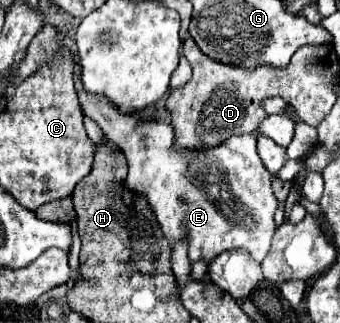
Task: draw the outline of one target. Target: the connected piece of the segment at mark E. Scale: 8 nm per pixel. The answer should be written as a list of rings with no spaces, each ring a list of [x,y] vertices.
[[[75,73],[75,87],[77,87],[85,115],[91,117],[101,127],[101,131],[123,149],[123,155],[129,163],[129,175],[125,179],[125,187],[131,193],[147,199],[147,203],[149,203],[149,207],[151,207],[151,211],[153,211],[153,215],[171,247],[177,241],[187,239],[191,263],[203,259],[209,265],[217,255],[221,255],[223,251],[231,251],[231,249],[245,249],[257,263],[263,261],[263,257],[269,251],[275,227],[277,227],[273,221],[273,215],[275,215],[279,203],[273,195],[271,183],[275,177],[283,179],[283,181],[293,181],[299,175],[299,171],[305,169],[301,159],[289,161],[275,175],[269,173],[259,159],[255,133],[235,135],[215,147],[205,147],[205,149],[195,149],[195,151],[177,149],[173,145],[175,131],[169,123],[139,123],[131,115],[117,115],[117,111],[113,111],[113,107],[109,107],[109,103],[105,103],[105,99],[89,99],[89,95],[85,95],[85,91],[81,91],[79,73]]]

